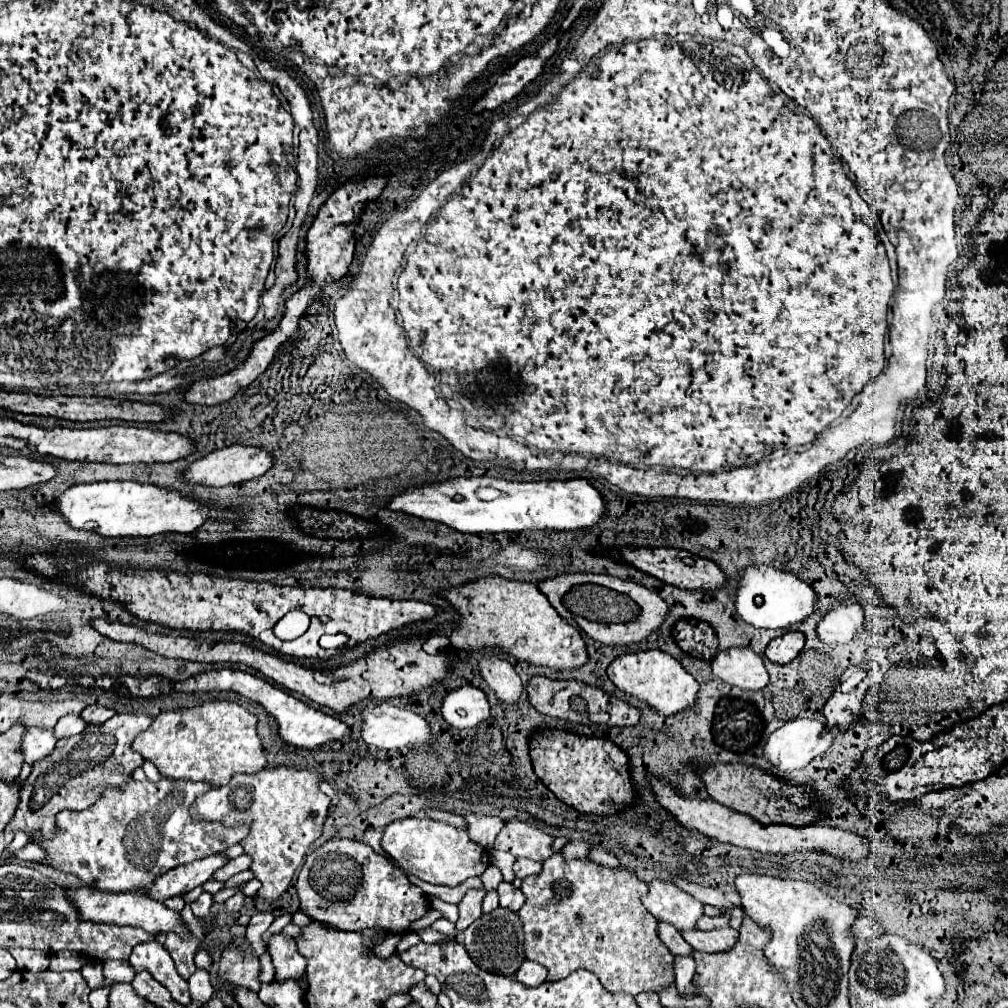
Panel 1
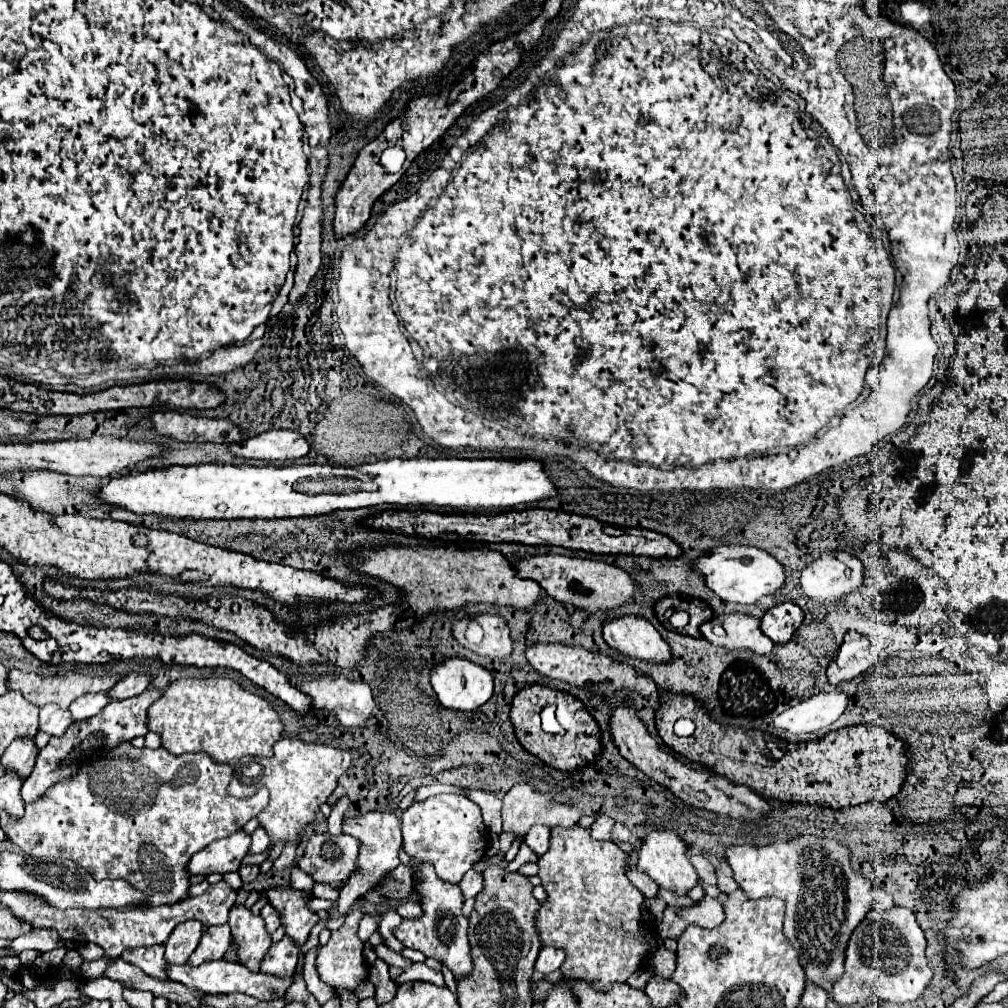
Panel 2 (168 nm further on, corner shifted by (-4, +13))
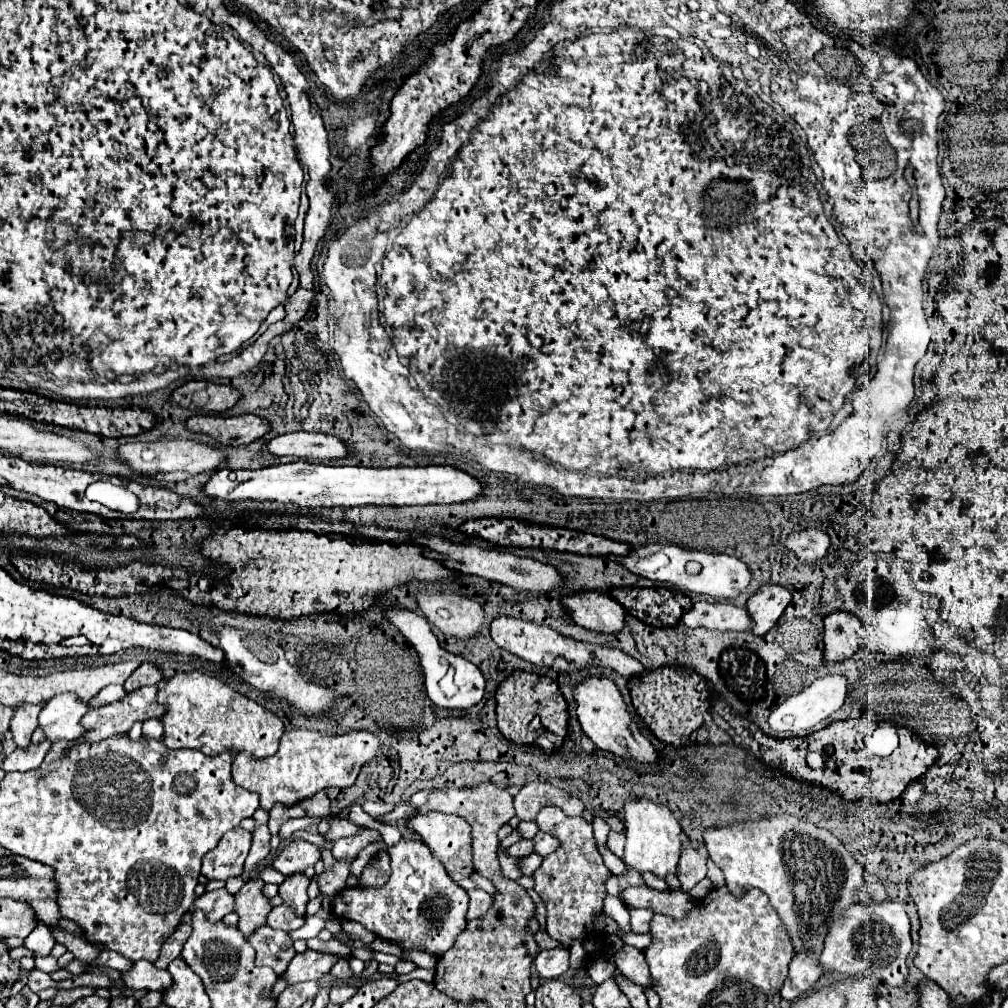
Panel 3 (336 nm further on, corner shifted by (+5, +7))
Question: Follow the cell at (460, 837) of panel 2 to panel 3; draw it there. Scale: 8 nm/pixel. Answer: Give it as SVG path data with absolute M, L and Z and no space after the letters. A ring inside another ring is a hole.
M426 813L426 815L416 815L408 821L408 827L414 829L424 843L430 847L430 851L434 855L440 857L442 865L446 867L448 875L464 889L474 889L476 883L470 879L470 875L474 873L474 865L472 865L472 835L470 835L470 827L464 819L460 819L458 815L446 815L446 813Z

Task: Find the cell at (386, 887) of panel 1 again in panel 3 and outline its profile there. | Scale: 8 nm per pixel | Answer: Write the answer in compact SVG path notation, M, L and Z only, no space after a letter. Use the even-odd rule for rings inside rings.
M294 839L280 853L272 857L270 865L282 875L292 875L298 871L306 871L306 867L312 867L318 859L320 859L320 851L316 845L304 839Z

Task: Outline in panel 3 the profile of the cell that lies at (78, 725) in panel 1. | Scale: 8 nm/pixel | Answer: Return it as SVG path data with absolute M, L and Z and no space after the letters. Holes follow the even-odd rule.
M108 685L108 687L104 687L96 697L94 697L94 701L92 701L92 705L100 705L100 707L104 707L104 705L108 705L108 703L112 703L112 701L120 701L122 697L124 697L124 687L122 685Z

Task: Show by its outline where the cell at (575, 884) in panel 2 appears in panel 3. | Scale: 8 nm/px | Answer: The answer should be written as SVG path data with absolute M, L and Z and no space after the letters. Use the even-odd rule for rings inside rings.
M544 805L536 815L536 823L540 831L552 833L560 839L560 849L544 857L542 865L534 871L534 889L548 909L546 933L570 947L572 939L586 941L590 935L596 935L596 925L592 919L602 911L602 901L606 895L604 881L610 877L610 871L596 849L592 825L586 823L584 817L568 817L560 807Z

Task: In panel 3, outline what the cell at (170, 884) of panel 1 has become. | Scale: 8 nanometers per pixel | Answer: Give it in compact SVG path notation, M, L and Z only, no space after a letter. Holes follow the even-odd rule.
M242 827L230 829L220 839L220 843L212 851L208 851L208 855L204 855L202 875L206 879L224 879L224 881L242 875L242 867L250 851L250 845L252 845L250 831Z

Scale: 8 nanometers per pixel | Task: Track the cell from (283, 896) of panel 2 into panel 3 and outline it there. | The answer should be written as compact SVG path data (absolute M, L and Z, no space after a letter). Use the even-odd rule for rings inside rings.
M304 873L288 875L284 879L284 883L280 885L280 897L296 911L296 915L306 913L306 903L308 903L306 889L308 889L308 885L310 885L310 879Z

